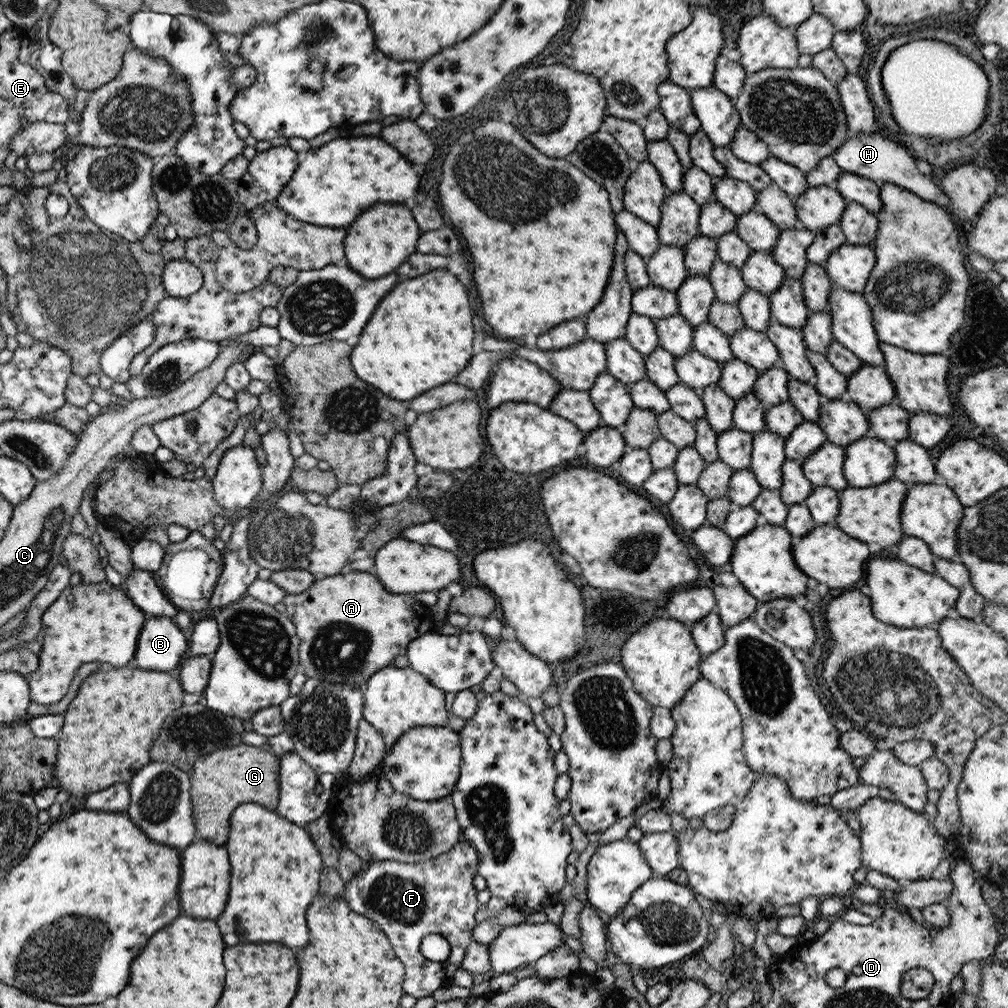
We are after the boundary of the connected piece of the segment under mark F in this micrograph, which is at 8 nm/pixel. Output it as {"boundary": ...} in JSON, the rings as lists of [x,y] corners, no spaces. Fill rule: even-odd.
{"boundary":[[[459,839],[449,851],[419,863],[399,861],[362,861],[356,874],[346,882],[343,900],[357,914],[375,922],[385,934],[395,957],[403,963],[402,993],[416,999],[452,982],[463,961],[465,948],[472,941],[473,914],[478,910],[473,877],[480,856],[471,843]],[[439,934],[449,944],[446,960],[435,963],[423,957],[419,944],[423,936]]]}

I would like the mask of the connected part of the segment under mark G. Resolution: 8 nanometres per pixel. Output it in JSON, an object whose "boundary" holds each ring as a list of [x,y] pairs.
{"boundary":[[[242,743],[215,750],[195,760],[189,772],[189,794],[196,838],[213,842],[215,846],[224,845],[229,818],[239,804],[253,802],[274,811],[279,790],[279,759],[271,751]]]}

